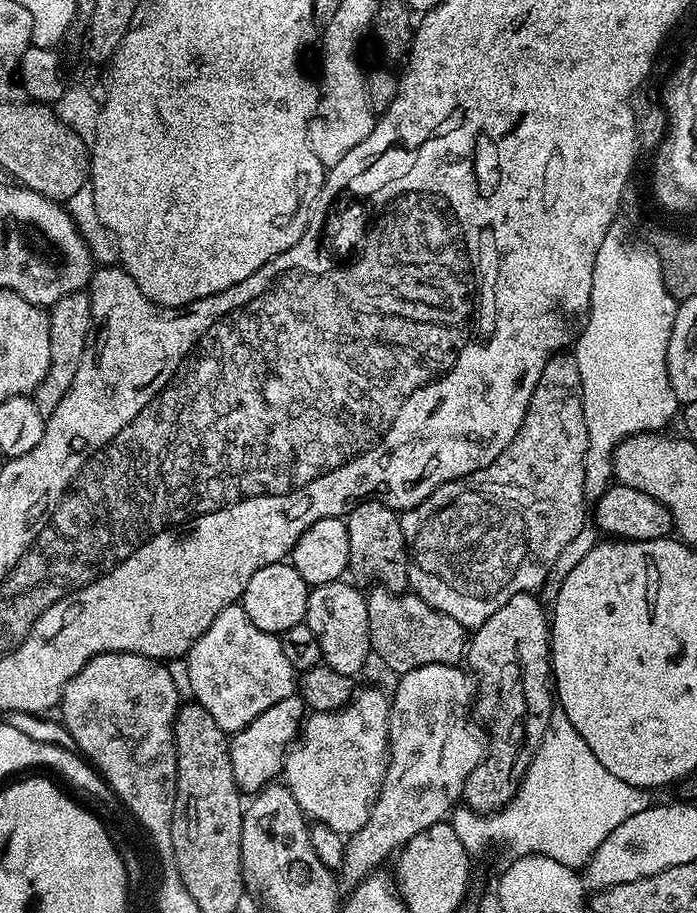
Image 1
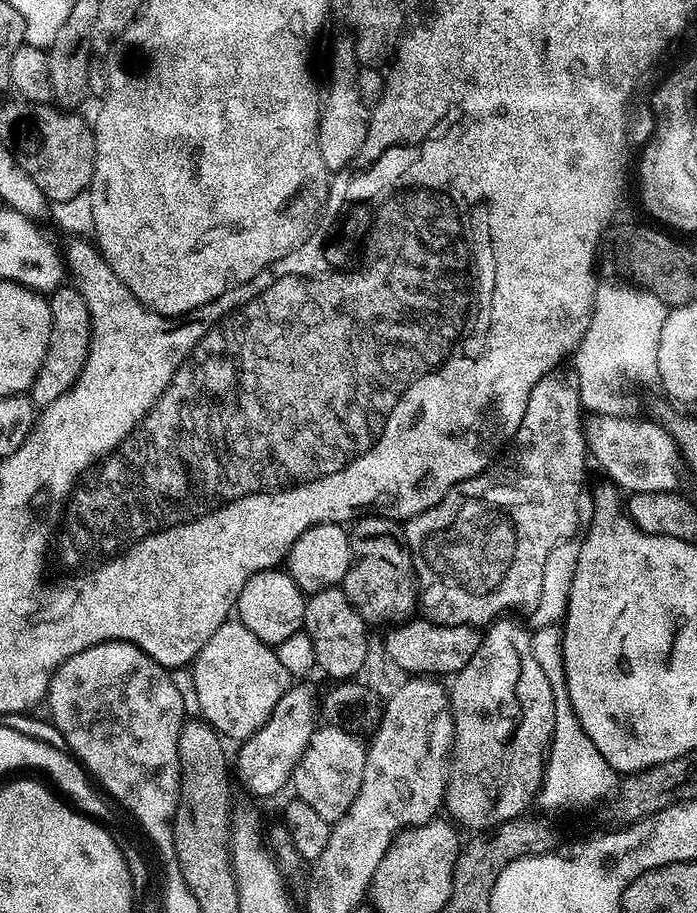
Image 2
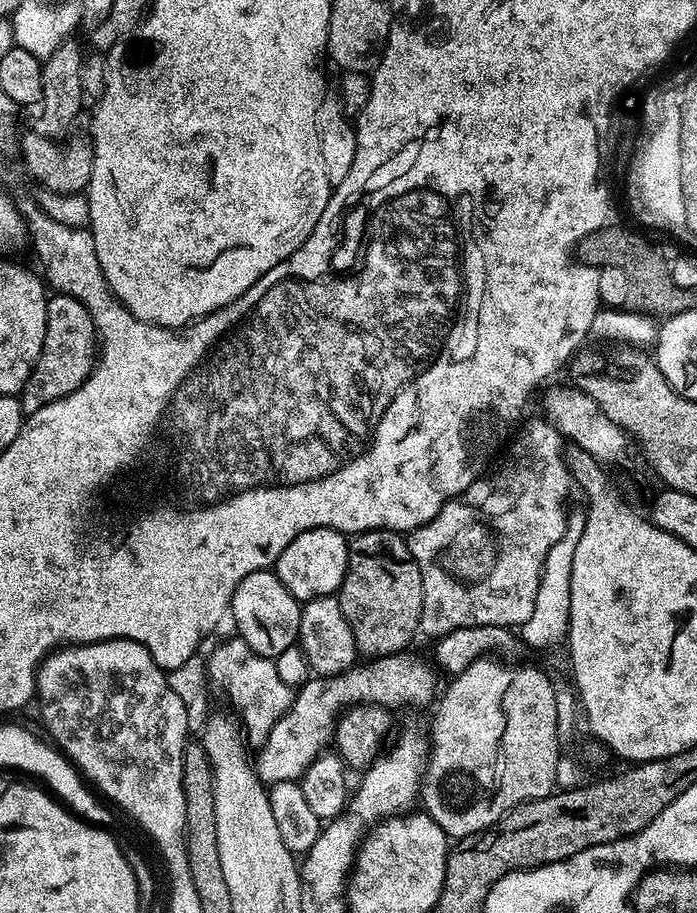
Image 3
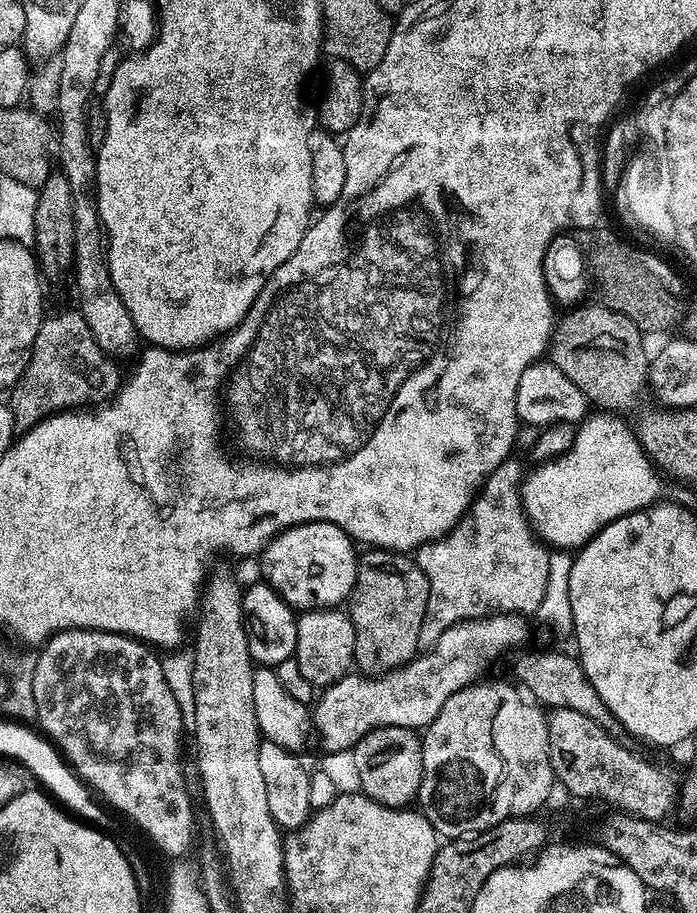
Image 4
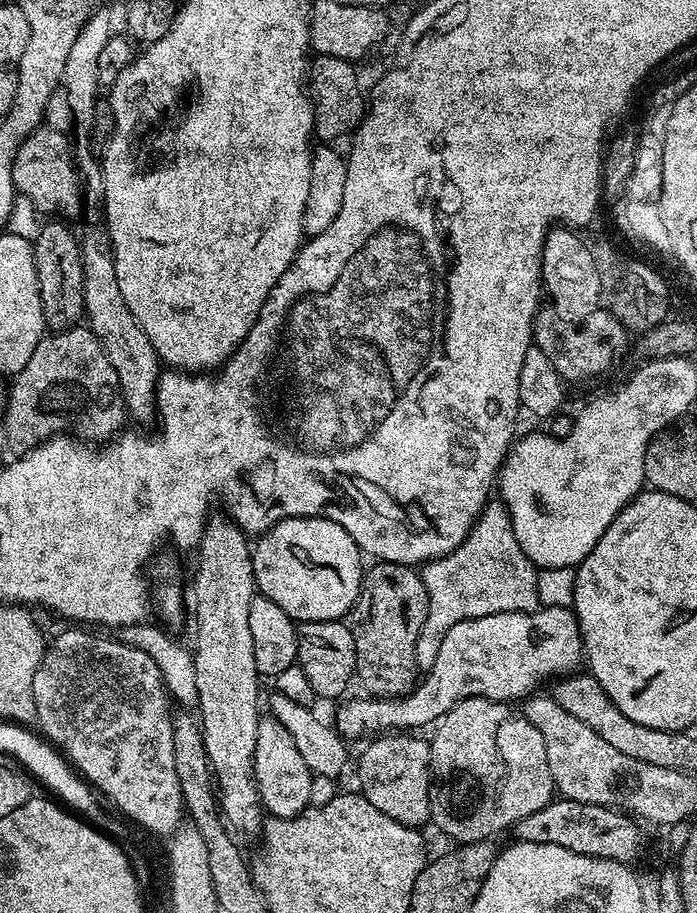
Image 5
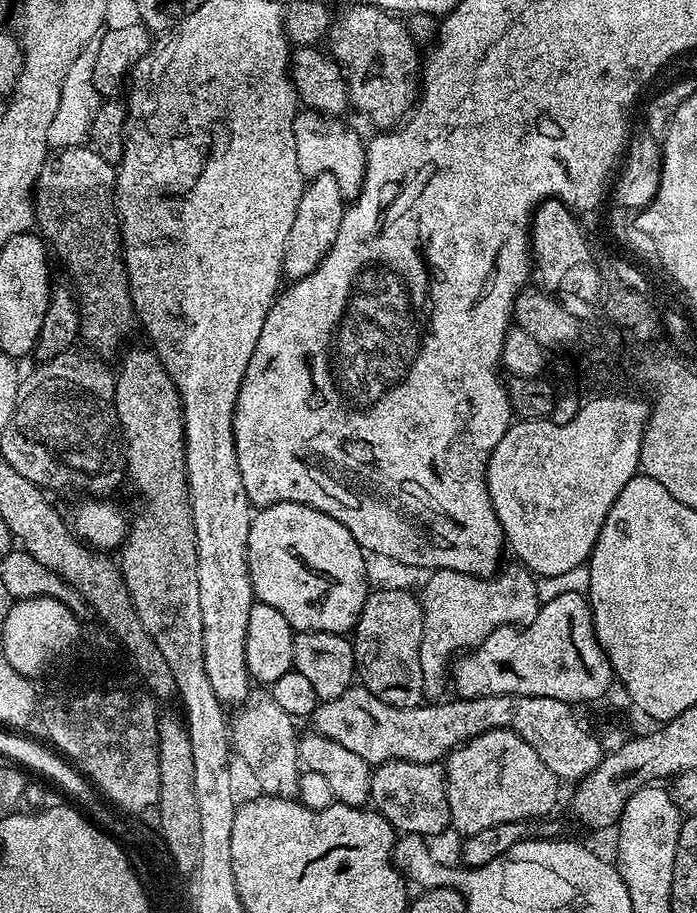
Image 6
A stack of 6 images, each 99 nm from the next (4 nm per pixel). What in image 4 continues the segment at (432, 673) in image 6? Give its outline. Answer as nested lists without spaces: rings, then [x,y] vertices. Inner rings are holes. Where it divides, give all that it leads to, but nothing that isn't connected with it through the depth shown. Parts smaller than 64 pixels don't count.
[[[516,458],[504,460],[498,470],[489,474],[480,491],[476,493],[472,505],[448,534],[437,536],[429,544],[421,544],[415,549],[416,564],[422,574],[426,574],[430,586],[428,609],[422,618],[420,631],[421,649],[431,648],[443,632],[450,630],[450,626],[461,624],[463,620],[479,620],[481,616],[506,612],[536,614],[542,606],[550,573],[550,552],[536,535],[532,521],[524,510],[522,485],[525,477],[526,468],[524,470]]]

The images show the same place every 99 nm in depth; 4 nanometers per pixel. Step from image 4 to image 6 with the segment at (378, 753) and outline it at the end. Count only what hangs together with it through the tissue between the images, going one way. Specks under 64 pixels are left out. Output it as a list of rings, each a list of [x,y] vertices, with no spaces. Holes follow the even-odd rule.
[[[387,760],[385,764],[375,765],[372,773],[372,794],[370,804],[381,816],[386,817],[397,833],[418,835],[432,838],[439,832],[449,831],[452,819],[450,806],[444,789],[444,765],[437,762],[423,764],[422,762],[402,762],[401,760]]]

